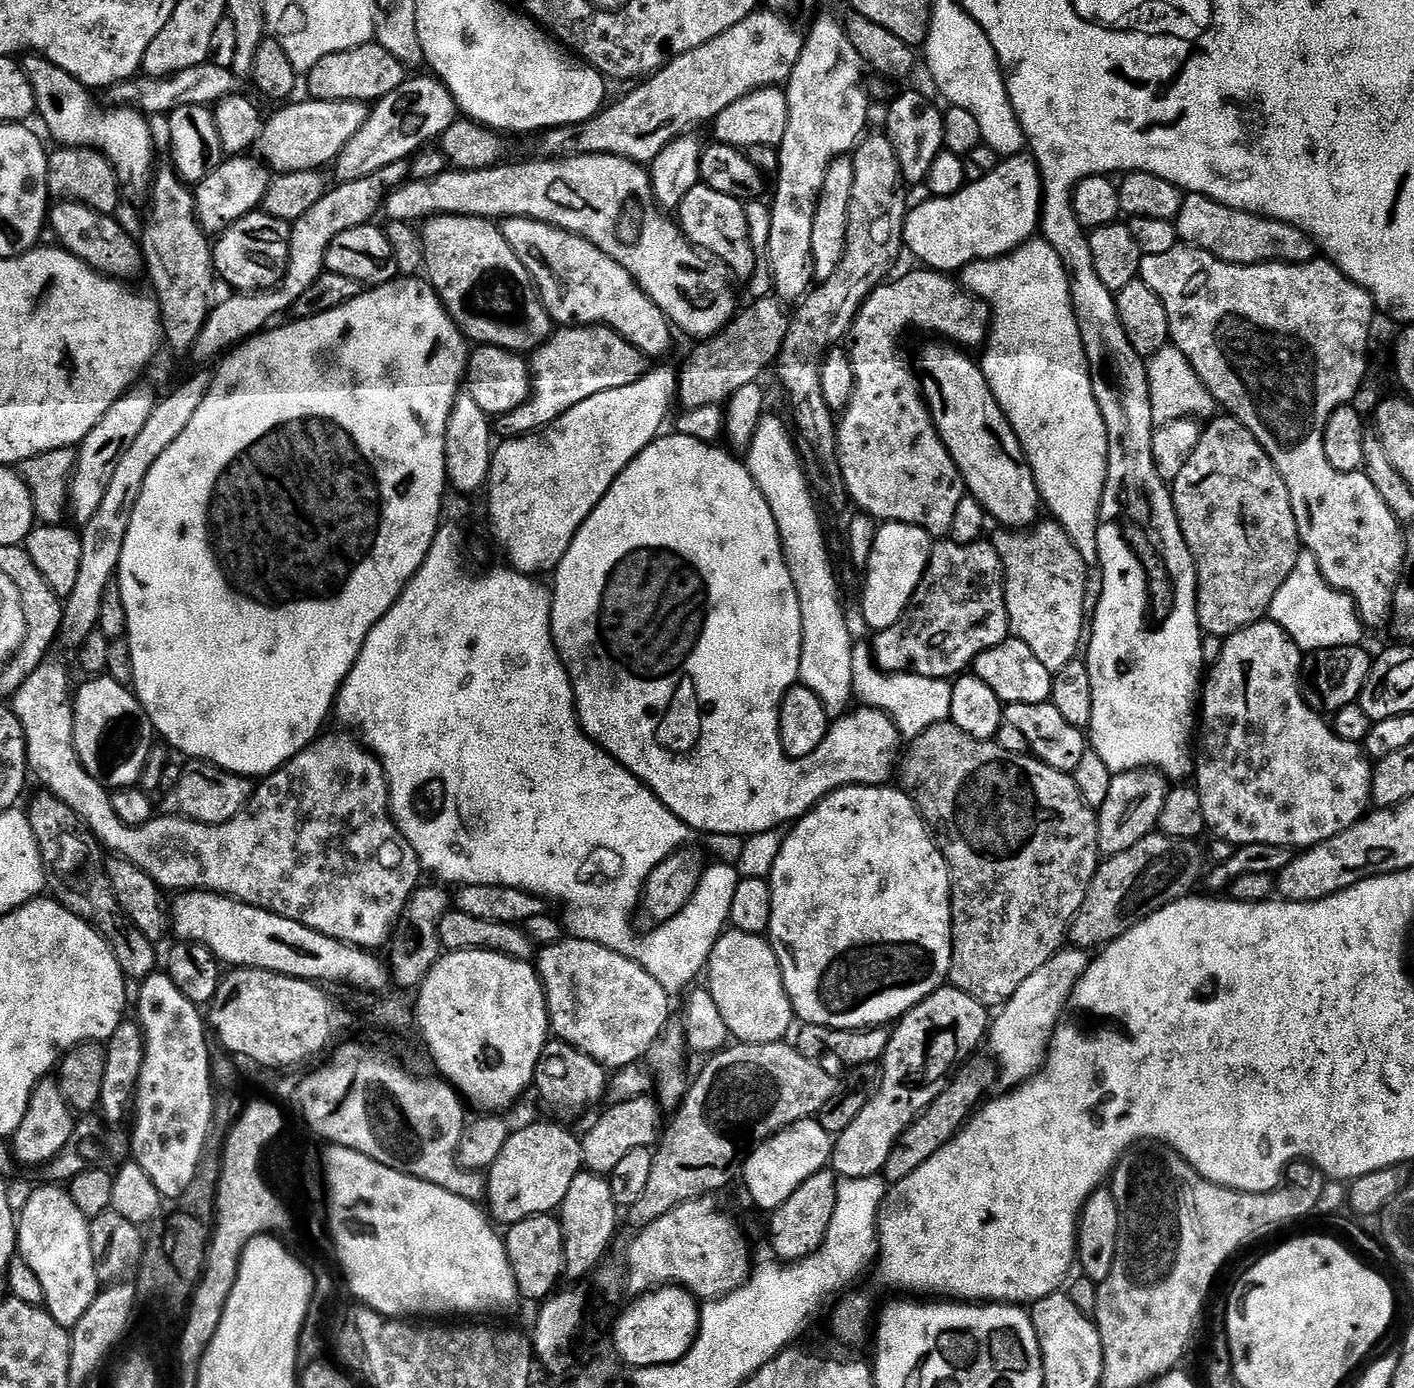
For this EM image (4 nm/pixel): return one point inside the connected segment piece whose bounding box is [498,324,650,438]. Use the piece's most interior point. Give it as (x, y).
(576, 362)

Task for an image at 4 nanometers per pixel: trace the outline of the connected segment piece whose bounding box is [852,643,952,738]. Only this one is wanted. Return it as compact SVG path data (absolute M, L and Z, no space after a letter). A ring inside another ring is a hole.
M857 643L852 649L852 695L857 701L860 699L863 707L877 708L887 714L904 738L922 734L935 724L943 724L952 715L952 684L948 680L881 672L867 643Z

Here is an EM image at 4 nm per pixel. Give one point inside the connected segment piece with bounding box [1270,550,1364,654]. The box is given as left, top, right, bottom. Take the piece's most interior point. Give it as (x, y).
(1315, 616)

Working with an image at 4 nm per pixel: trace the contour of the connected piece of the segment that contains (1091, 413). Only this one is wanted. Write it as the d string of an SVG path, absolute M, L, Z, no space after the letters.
M1033 238L1005 256L993 260L975 260L965 265L963 276L963 287L977 301L983 302L990 313L990 331L983 345L984 360L979 361L979 366L1022 446L1043 507L1049 508L1052 511L1049 512L1051 519L1062 525L1066 534L1070 534L1084 561L1089 566L1099 565L1096 551L1100 503L1108 475L1108 439L1104 419L1094 398L1092 376L1088 372L1088 359L1078 334L1068 271L1064 269L1062 258L1058 258L1055 248L1051 248L1042 238Z

